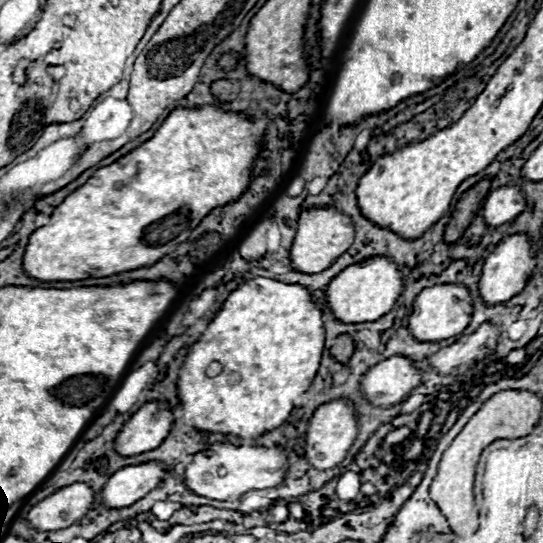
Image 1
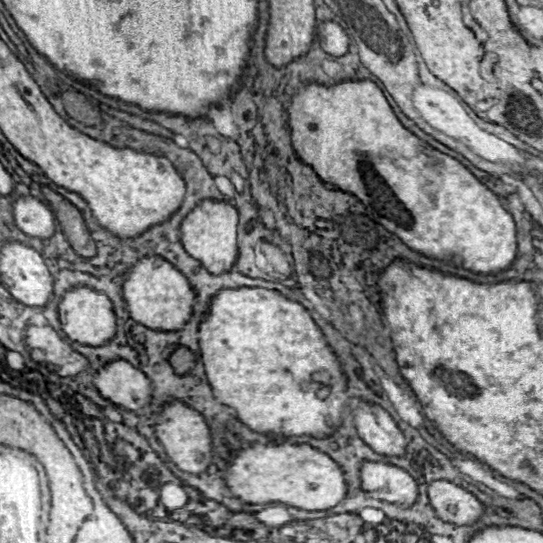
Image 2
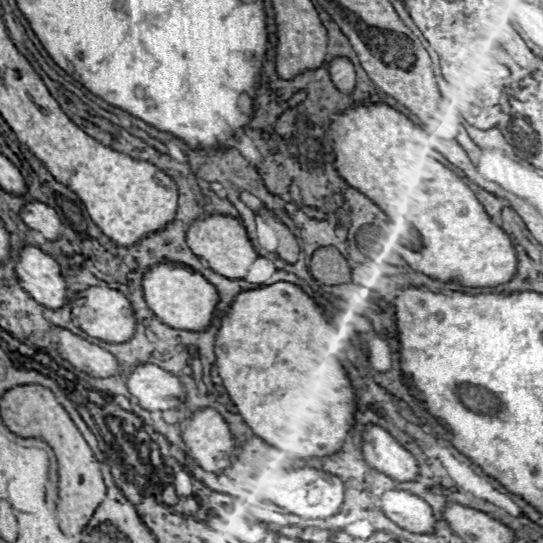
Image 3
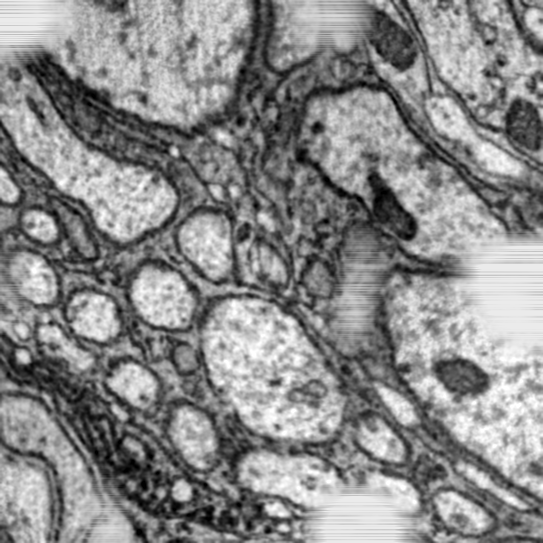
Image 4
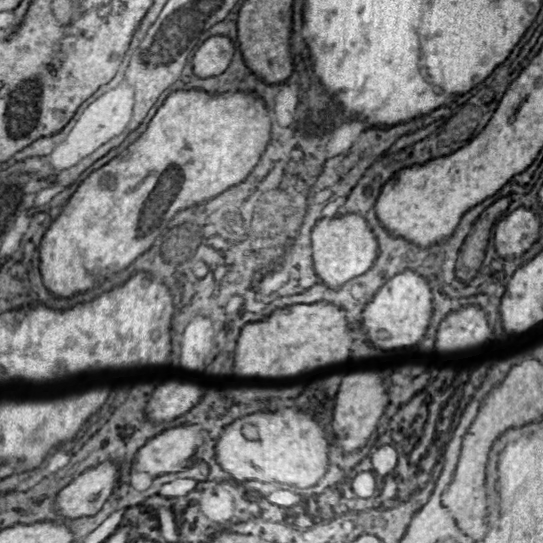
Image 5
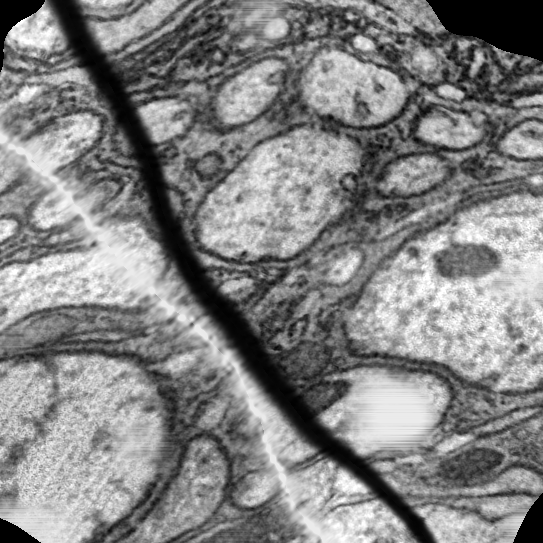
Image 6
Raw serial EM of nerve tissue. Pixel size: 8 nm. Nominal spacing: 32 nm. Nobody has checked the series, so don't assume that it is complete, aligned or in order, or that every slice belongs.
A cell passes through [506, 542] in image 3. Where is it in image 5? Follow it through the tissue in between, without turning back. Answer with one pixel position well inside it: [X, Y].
[86, 496]

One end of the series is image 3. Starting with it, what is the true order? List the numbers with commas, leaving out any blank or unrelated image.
3, 1, 4, 2, 6, 5

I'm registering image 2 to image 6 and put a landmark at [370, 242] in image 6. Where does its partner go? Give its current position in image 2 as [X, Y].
[367, 351]

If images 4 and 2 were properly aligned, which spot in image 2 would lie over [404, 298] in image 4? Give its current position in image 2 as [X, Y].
[409, 295]

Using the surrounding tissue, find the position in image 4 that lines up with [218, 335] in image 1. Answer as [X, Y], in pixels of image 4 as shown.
[311, 358]

